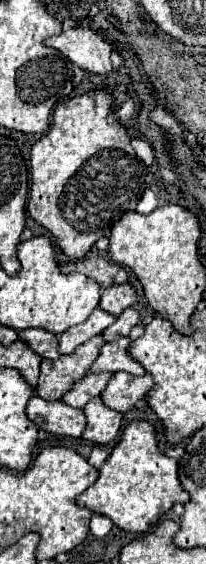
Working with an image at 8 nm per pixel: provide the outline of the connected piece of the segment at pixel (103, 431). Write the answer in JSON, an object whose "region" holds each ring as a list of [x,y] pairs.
{"region":[[[96,396],[82,408],[86,416],[86,430],[82,432],[82,438],[94,444],[110,444],[118,436],[122,414],[106,408],[102,400]]]}

